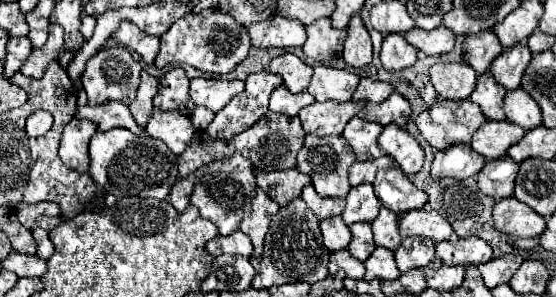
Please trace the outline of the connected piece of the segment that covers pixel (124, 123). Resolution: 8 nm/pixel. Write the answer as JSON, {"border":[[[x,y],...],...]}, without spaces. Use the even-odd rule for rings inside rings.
{"border":[[[111,101],[107,105],[87,105],[87,107],[79,107],[77,109],[77,117],[79,119],[93,119],[99,127],[99,131],[109,131],[115,127],[125,127],[129,131],[133,131],[135,135],[145,135],[145,127],[139,125],[129,107],[125,103],[119,101]]]}

